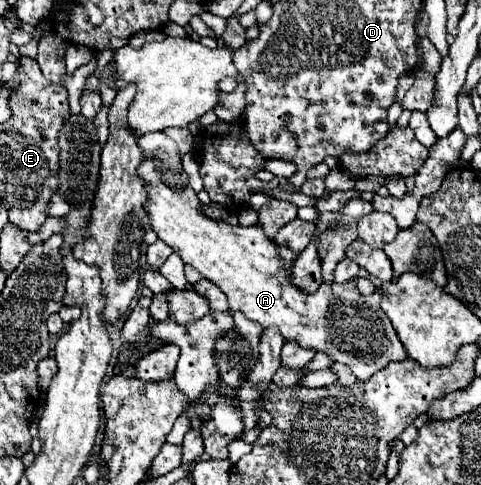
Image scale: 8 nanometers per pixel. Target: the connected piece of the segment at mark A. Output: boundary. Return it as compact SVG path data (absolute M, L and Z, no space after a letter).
M147 132L139 136L139 146L143 148L147 160L139 166L139 176L147 184L149 202L145 210L151 216L151 226L159 240L167 242L173 250L179 252L185 264L191 264L195 270L199 270L205 278L215 282L229 298L229 308L243 312L249 320L265 326L275 326L283 334L287 342L299 342L305 350L315 350L327 354L331 360L341 362L349 366L349 370L357 376L357 380L367 380L381 368L385 368L389 362L401 362L407 360L407 352L403 350L403 344L399 342L399 336L395 334L395 328L391 326L391 320L381 310L381 298L383 290L377 288L371 296L361 296L355 288L355 284L349 280L349 284L321 284L319 290L307 294L305 290L295 288L291 282L291 266L283 266L283 258L279 258L279 250L275 250L275 242L271 242L259 226L229 226L225 222L209 220L201 212L201 202L197 200L197 194L189 186L187 174L183 172L181 158L177 156L177 144L165 136L163 132Z

